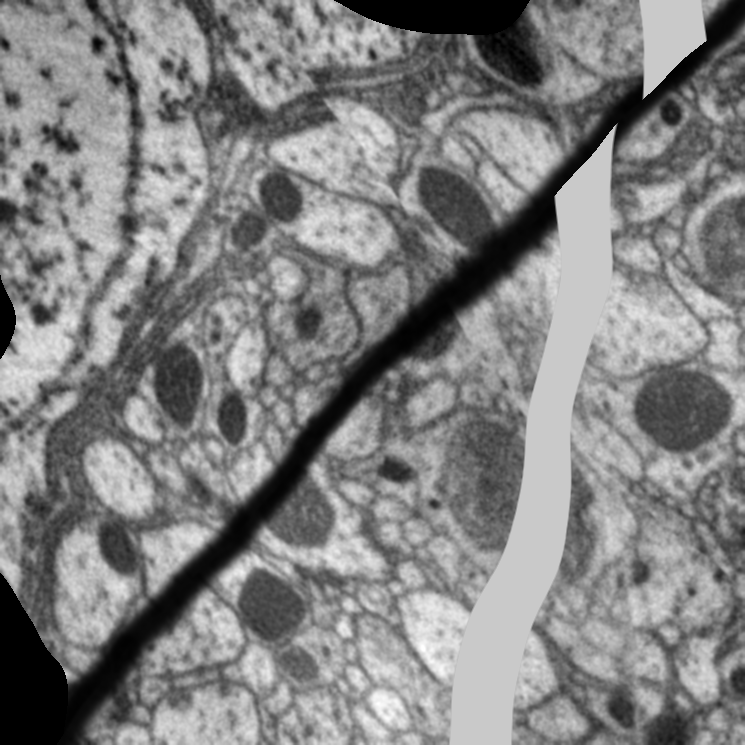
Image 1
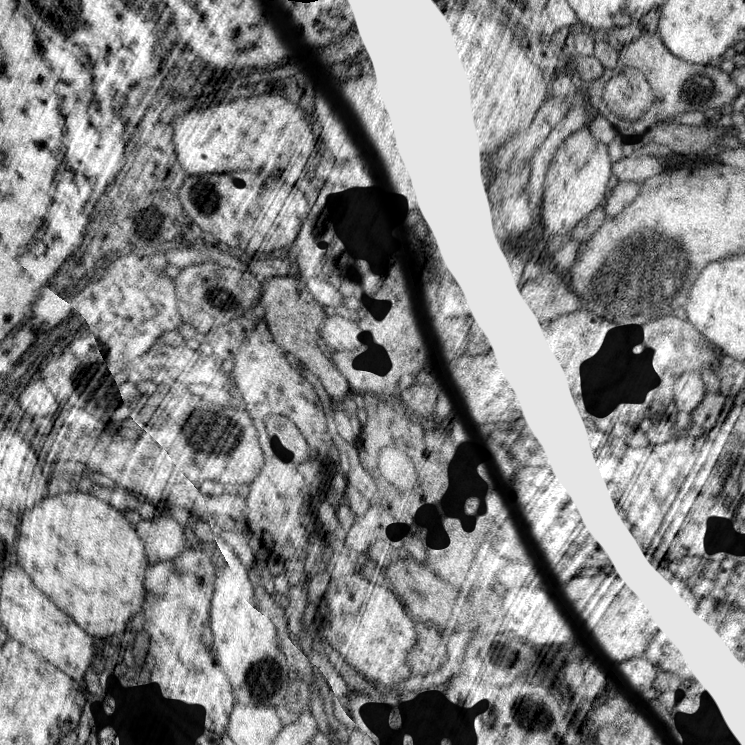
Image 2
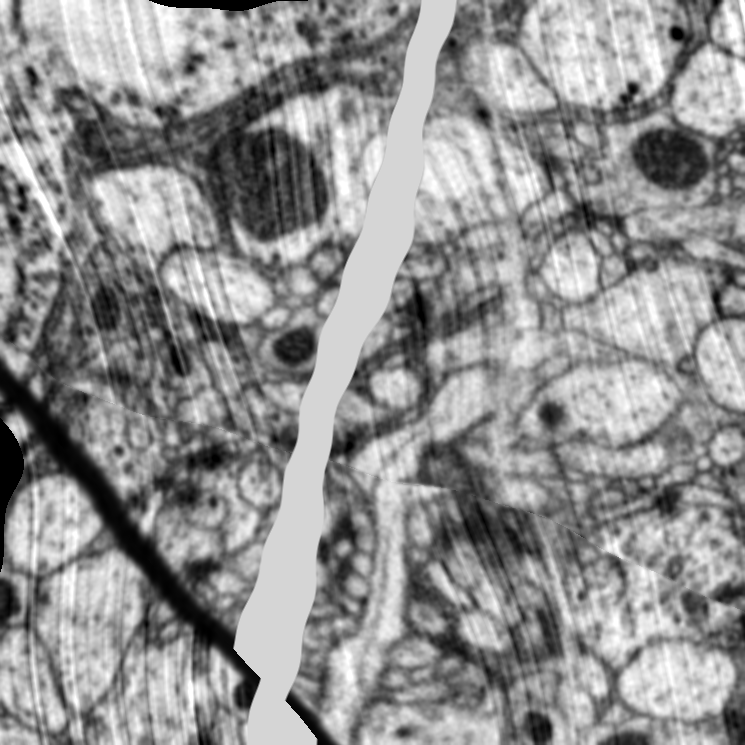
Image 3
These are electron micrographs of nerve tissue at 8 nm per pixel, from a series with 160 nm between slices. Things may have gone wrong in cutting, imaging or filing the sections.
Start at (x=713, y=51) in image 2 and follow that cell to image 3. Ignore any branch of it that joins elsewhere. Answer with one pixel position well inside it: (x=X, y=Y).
(x=717, y=94)

